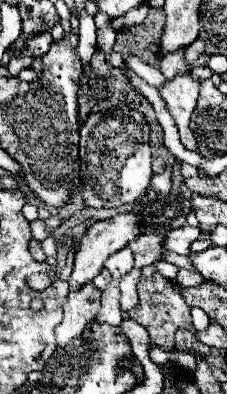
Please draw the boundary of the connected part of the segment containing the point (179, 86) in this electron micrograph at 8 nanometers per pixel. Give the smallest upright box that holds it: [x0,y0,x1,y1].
[159,72,201,150]

